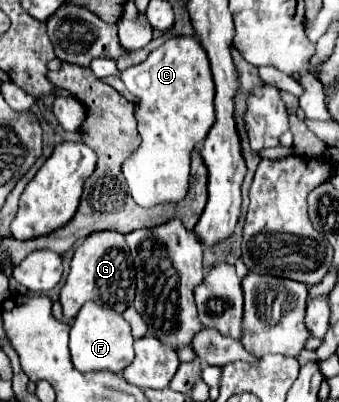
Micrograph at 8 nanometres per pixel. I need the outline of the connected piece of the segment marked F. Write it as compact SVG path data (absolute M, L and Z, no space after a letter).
M88 302L80 308L72 328L70 328L70 354L76 370L80 372L122 372L134 358L134 338L130 334L130 324L112 308L98 306L96 302Z

